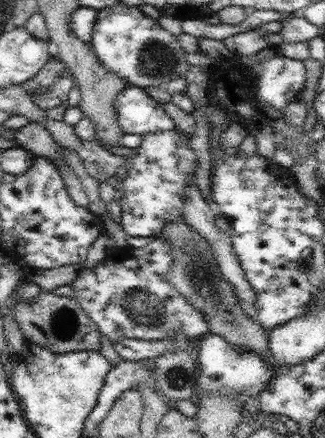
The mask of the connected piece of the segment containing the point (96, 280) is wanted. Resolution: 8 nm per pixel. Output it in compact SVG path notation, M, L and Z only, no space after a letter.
M159 235L143 248L131 248L128 245L124 248L107 248L102 263L96 264L93 268L79 269L77 279L69 283L74 290L73 298L79 300L83 310L97 324L97 329L102 335L107 336L111 341L127 337L151 341L178 337L179 332L185 334L186 339L203 336L209 332L203 312L195 309L193 304L189 304L189 300L179 294L167 280L173 259L171 249L173 246Z

